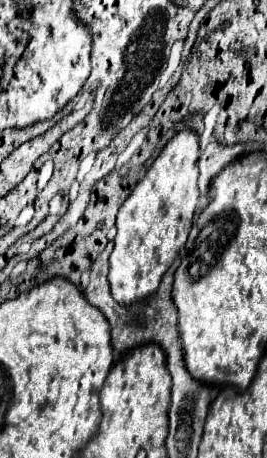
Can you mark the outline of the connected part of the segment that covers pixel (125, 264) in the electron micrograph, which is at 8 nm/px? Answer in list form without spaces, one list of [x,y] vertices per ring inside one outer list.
[[[193,129],[179,131],[167,141],[159,157],[135,185],[117,213],[117,237],[109,259],[109,285],[113,299],[123,305],[143,301],[153,295],[163,273],[171,267],[179,249],[185,245],[199,201],[199,135]]]

